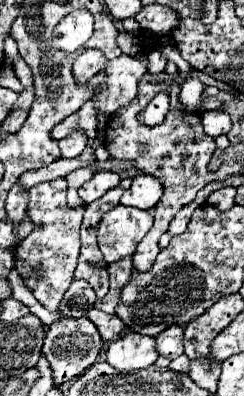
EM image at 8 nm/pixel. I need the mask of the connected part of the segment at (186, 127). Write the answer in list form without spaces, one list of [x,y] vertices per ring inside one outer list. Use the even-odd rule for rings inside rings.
[[[140,80],[138,82],[140,98],[132,102],[130,106],[118,110],[114,116],[110,116],[106,128],[104,128],[104,146],[110,152],[112,158],[118,160],[130,160],[142,174],[154,176],[162,186],[164,186],[164,196],[162,200],[154,206],[154,226],[150,232],[142,238],[134,252],[134,268],[140,272],[150,270],[160,248],[158,248],[158,238],[168,230],[170,220],[174,214],[186,206],[188,202],[194,200],[198,190],[202,190],[208,182],[212,182],[212,174],[208,172],[208,162],[216,150],[214,140],[202,132],[200,124],[200,114],[198,110],[190,110],[180,102],[180,84],[178,82],[148,82]],[[160,92],[166,92],[170,96],[170,108],[162,124],[158,126],[146,126],[138,120],[138,114],[152,102],[152,98]]]

